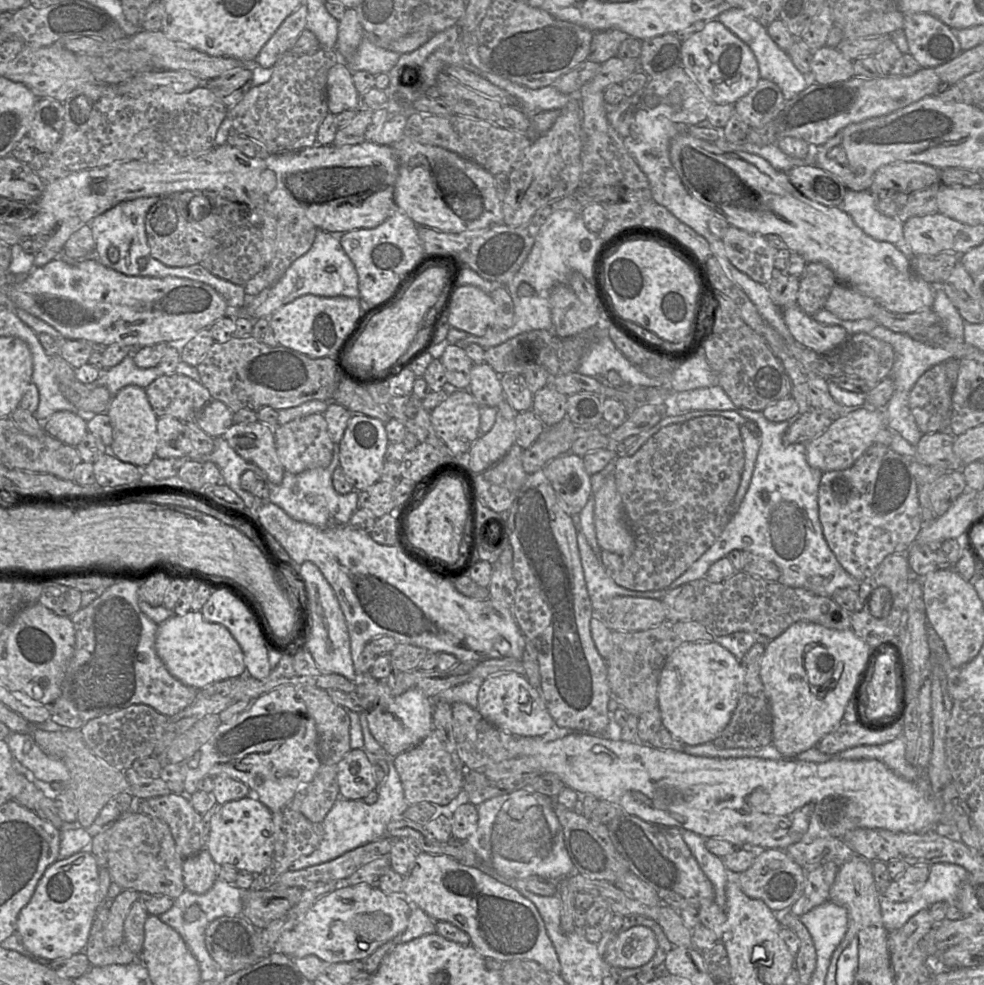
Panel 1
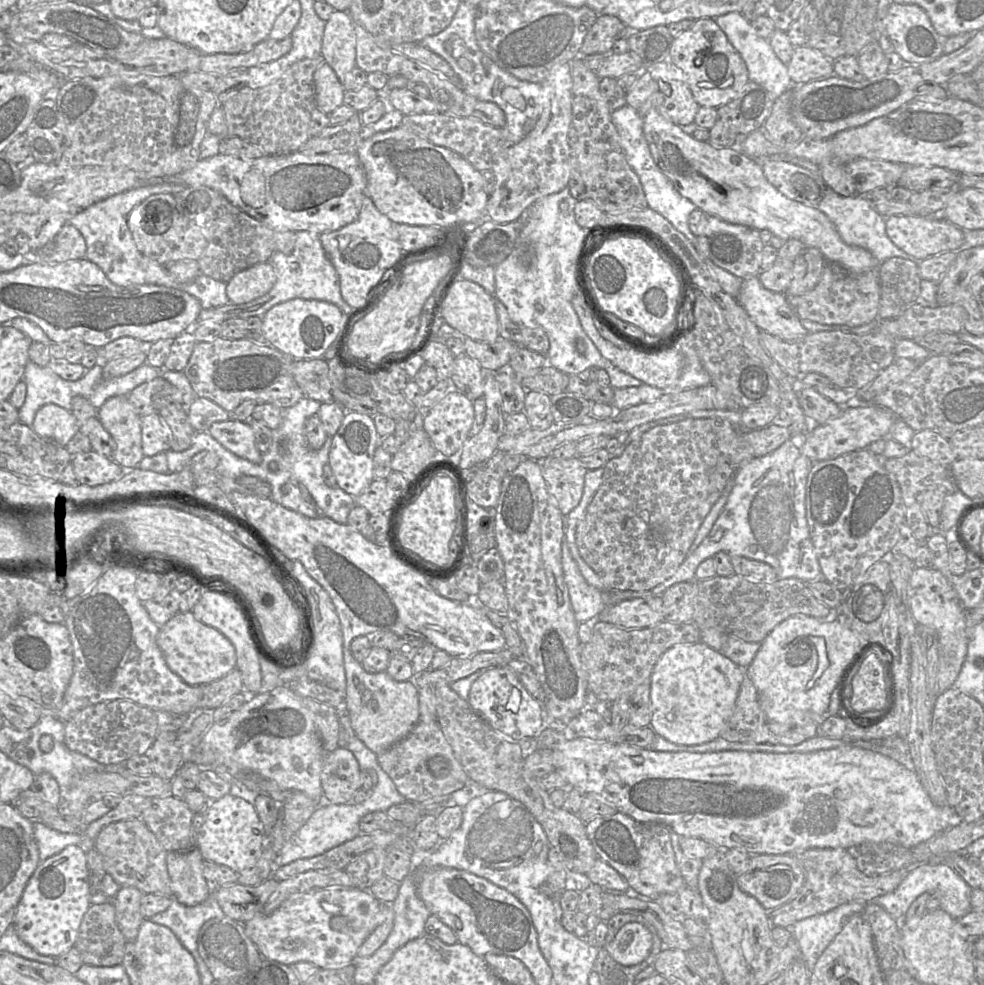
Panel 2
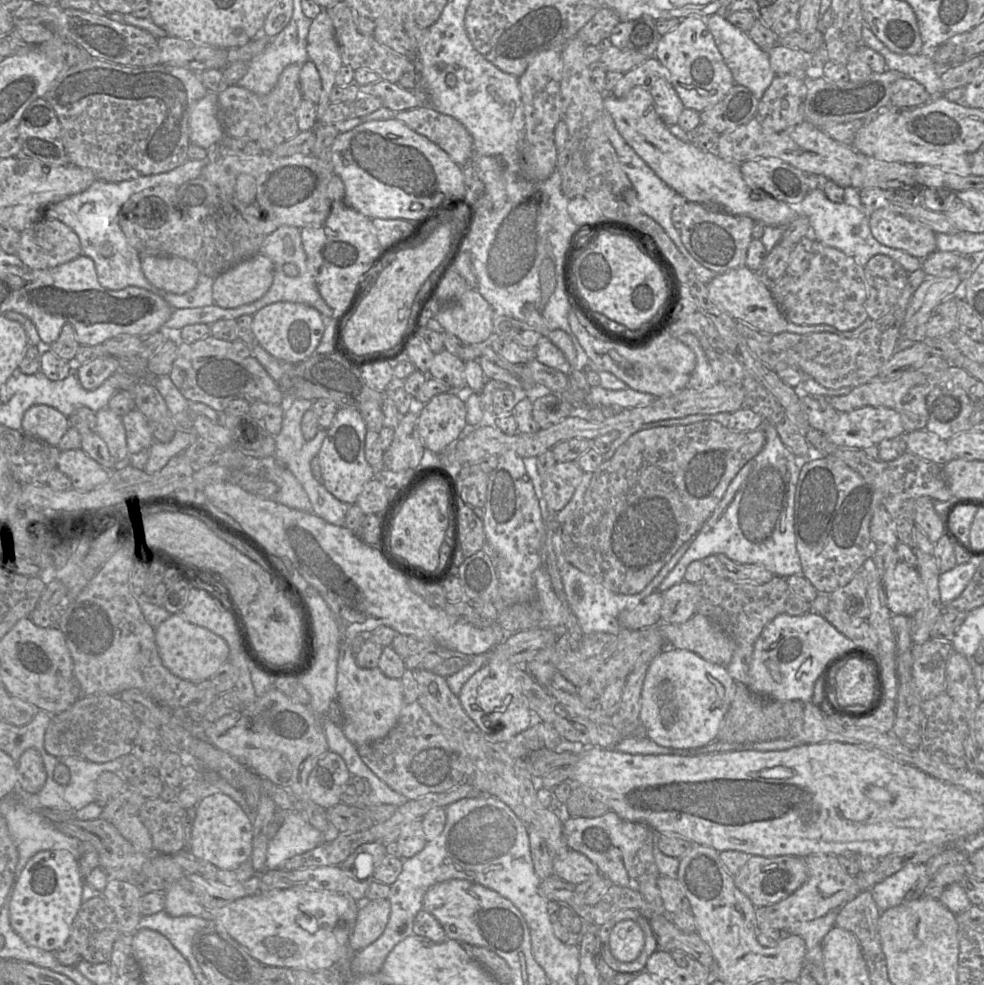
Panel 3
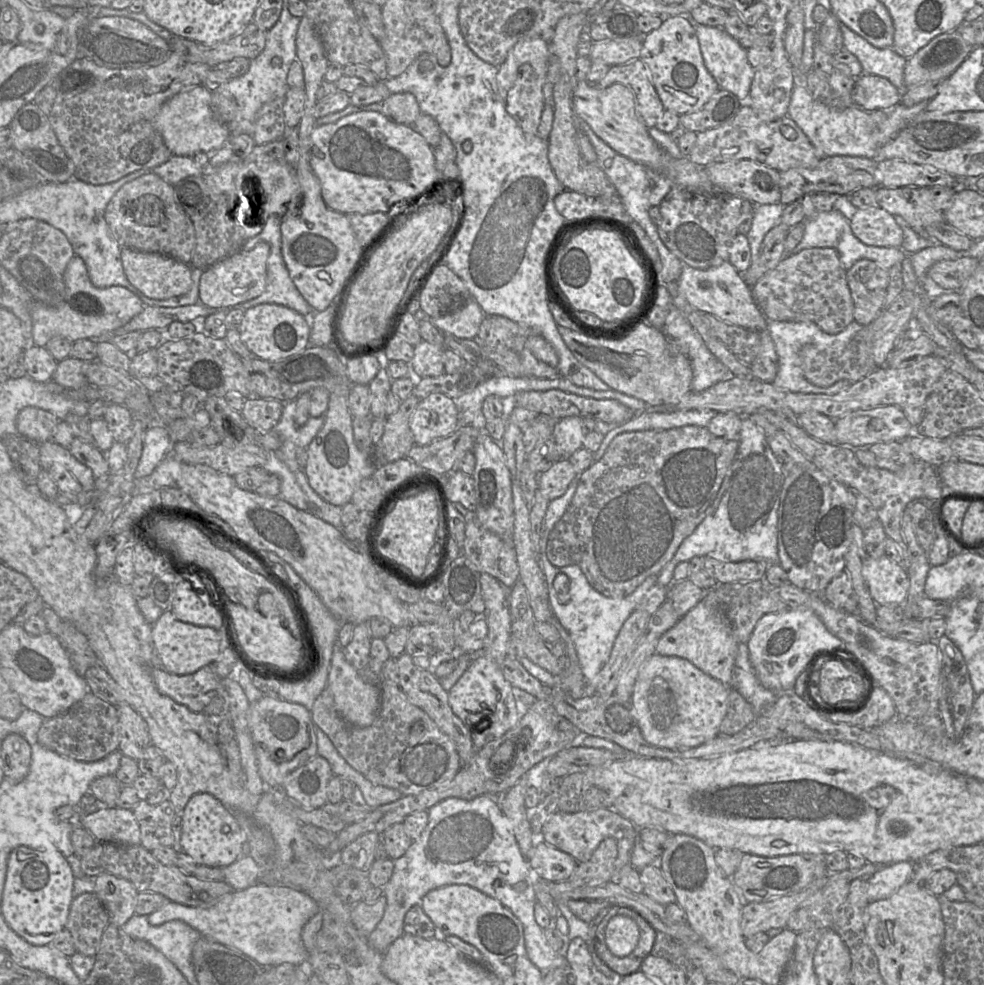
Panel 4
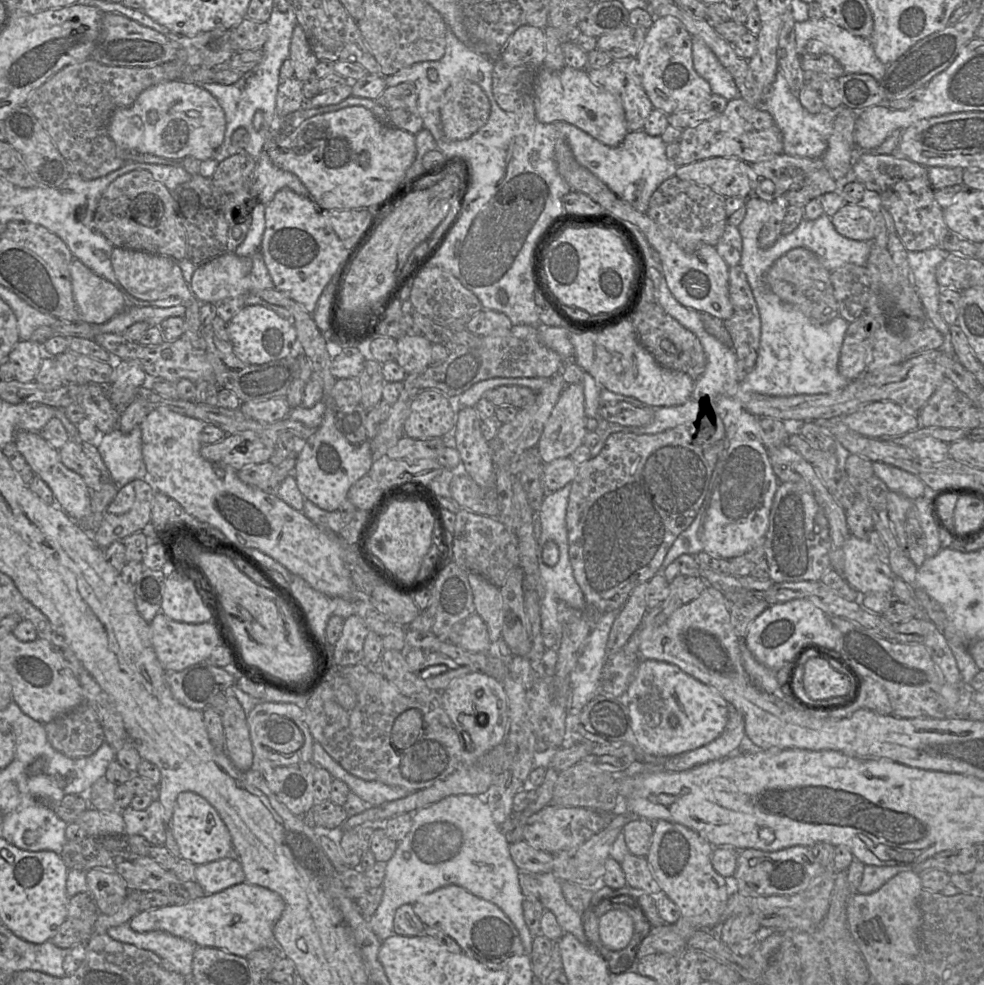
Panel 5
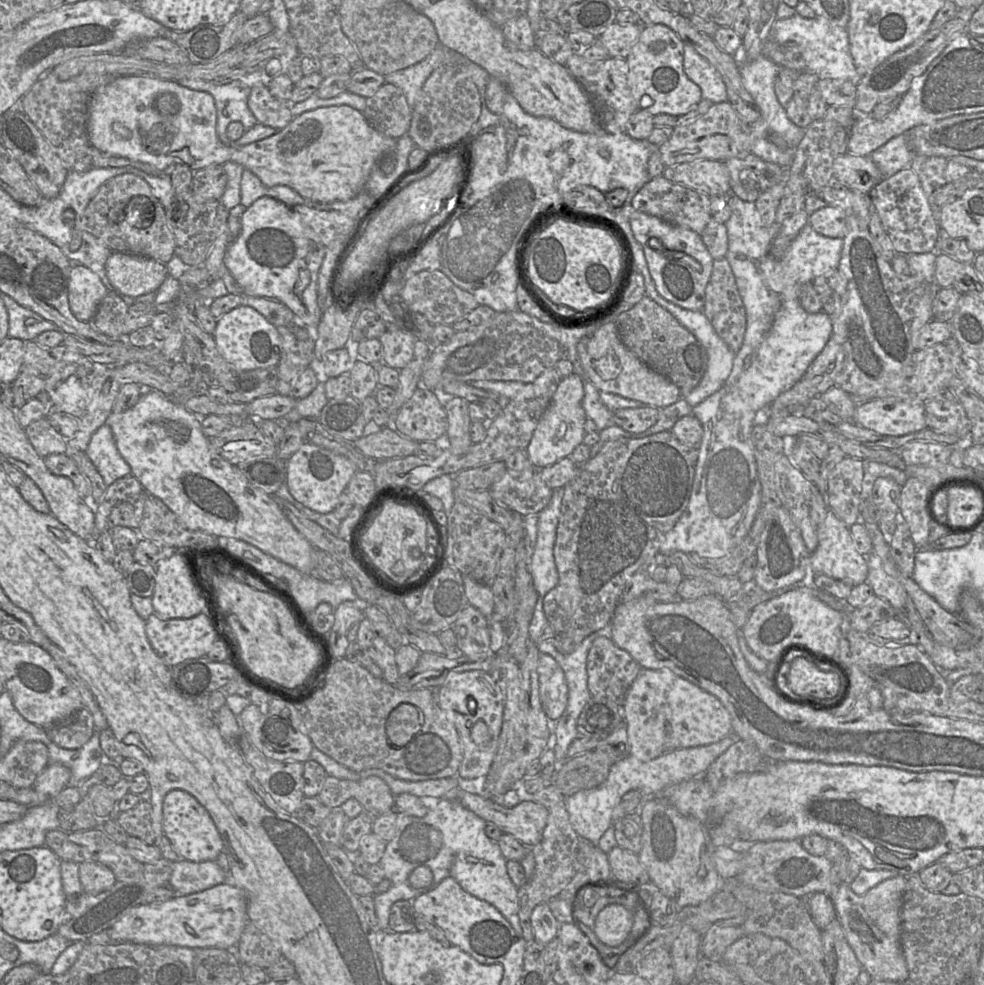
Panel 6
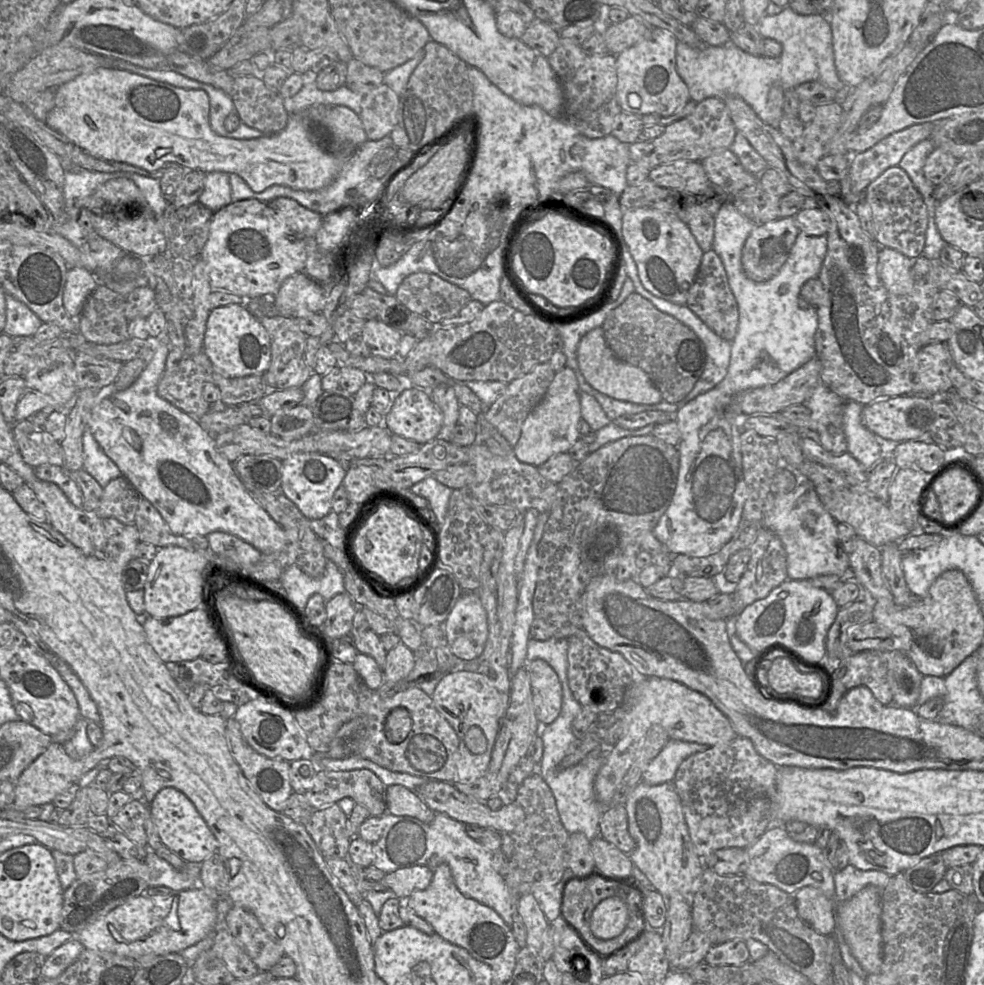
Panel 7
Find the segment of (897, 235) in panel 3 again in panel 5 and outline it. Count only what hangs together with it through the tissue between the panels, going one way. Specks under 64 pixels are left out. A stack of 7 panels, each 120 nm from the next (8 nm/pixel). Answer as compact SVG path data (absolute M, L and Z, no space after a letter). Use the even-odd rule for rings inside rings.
M845 204L831 221L839 234L852 240L872 242L876 234L874 210L868 205Z

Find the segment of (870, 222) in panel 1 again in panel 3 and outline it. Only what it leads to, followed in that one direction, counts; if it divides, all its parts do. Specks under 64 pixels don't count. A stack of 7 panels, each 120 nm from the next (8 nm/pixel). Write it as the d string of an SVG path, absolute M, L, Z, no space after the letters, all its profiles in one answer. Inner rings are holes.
M821 188L811 190L798 206L793 207L798 210L800 215L808 218L811 236L815 241L844 252L853 257L855 262L861 266L864 266L873 256L881 254L898 262L909 274L921 267L922 260L900 249L882 245L873 237L869 226L868 212L864 212L844 202L832 202ZM853 227L859 228L858 234L851 232Z

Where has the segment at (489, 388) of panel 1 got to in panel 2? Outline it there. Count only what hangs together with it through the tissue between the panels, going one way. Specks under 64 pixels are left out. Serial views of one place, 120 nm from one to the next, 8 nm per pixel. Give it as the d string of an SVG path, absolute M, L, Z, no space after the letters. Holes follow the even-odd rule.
M455 356L453 374L450 377L459 392L470 400L483 397L485 370L477 360L467 356Z

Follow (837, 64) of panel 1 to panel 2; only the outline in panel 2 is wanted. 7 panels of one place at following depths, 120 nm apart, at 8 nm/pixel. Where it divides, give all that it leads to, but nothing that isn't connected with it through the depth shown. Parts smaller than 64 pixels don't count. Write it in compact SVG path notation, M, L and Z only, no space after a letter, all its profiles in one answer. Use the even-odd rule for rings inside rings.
M808 46L794 47L792 57L786 65L794 85L834 75L833 60Z

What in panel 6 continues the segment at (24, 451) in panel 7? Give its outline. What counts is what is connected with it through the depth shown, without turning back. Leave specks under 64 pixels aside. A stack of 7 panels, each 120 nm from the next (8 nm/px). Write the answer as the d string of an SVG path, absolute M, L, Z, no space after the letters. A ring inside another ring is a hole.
M45 418L32 422L24 430L39 456L45 458L51 454L66 453L68 439Z

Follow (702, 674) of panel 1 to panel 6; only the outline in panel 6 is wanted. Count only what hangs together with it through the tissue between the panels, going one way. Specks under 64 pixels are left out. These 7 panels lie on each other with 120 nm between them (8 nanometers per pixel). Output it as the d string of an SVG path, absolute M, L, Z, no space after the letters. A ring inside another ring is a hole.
M644 669L628 689L622 713L630 756L649 761L672 750L708 745L733 733L729 712L714 695L669 669Z

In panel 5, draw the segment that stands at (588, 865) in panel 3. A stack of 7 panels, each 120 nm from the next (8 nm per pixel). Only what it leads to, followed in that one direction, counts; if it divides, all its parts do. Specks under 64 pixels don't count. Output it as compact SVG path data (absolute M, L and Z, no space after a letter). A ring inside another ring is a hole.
M524 840L511 843L509 851L520 872L539 875L553 870L553 854L534 848Z

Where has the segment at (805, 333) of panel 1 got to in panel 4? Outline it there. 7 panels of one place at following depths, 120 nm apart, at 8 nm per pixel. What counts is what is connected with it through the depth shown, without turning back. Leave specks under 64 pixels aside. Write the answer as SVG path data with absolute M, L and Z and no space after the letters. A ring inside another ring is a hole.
M729 261L707 269L684 265L677 285L683 297L700 311L752 331L767 329L768 320L756 304L751 286Z

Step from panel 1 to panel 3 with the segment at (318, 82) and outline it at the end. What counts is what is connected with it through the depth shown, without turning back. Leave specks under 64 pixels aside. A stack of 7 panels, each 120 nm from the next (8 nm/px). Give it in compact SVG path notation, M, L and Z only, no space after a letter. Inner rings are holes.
M302 65L287 66L273 89L265 95L257 95L237 85L227 86L219 91L217 93L218 117L225 135L251 139L261 147L262 152L271 151L294 138L300 132L297 125L296 110L303 99L299 86Z

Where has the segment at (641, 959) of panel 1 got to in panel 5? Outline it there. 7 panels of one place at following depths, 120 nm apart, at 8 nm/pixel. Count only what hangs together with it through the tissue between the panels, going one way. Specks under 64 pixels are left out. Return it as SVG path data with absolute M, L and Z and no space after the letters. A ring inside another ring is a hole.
M619 909L597 916L597 926L600 941L611 951L626 948L634 932L633 918L626 911Z

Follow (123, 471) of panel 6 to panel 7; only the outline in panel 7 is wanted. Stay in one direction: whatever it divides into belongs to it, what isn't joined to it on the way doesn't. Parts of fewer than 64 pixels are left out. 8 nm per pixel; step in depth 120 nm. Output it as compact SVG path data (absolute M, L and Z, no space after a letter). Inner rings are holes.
M89 429L83 433L83 469L104 488L111 480L120 477L121 471L109 458Z

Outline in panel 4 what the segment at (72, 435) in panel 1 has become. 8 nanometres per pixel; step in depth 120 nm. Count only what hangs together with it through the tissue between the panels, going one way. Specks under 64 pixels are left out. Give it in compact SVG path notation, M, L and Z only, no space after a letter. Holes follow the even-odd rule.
M37 407L22 409L16 418L19 435L36 443L51 440L59 419L49 411Z

